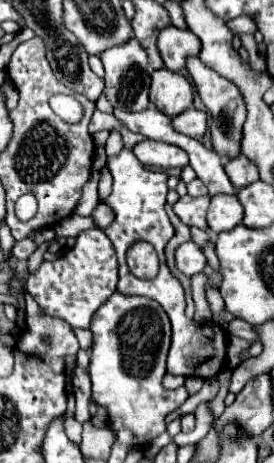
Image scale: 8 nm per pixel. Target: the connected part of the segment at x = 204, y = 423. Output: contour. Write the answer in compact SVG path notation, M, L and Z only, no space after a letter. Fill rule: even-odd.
M202 402L202 404L196 408L194 416L196 416L196 428L194 428L192 432L188 432L188 434L178 434L178 436L174 438L174 442L176 442L178 446L196 444L196 442L200 442L200 440L208 434L208 428L210 428L210 418L212 418L212 416L210 416L210 412L208 412L206 402Z

